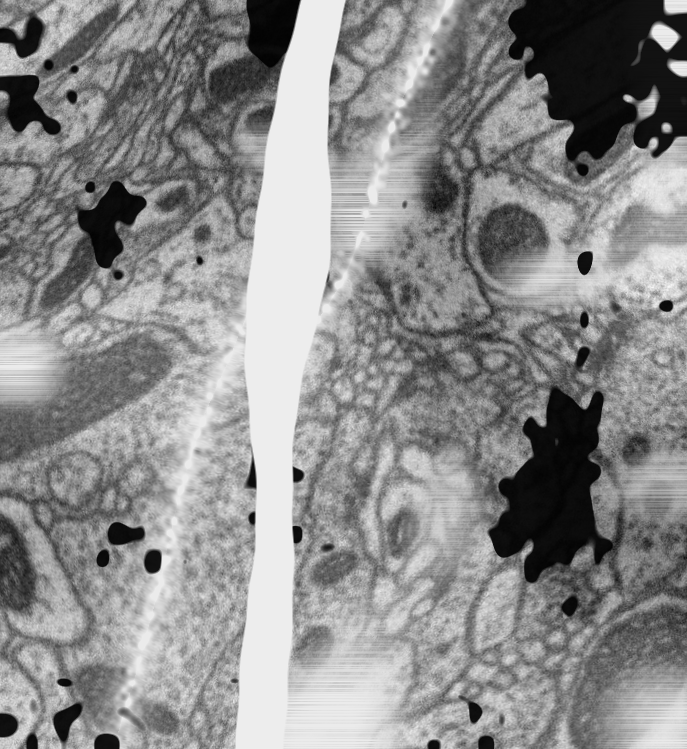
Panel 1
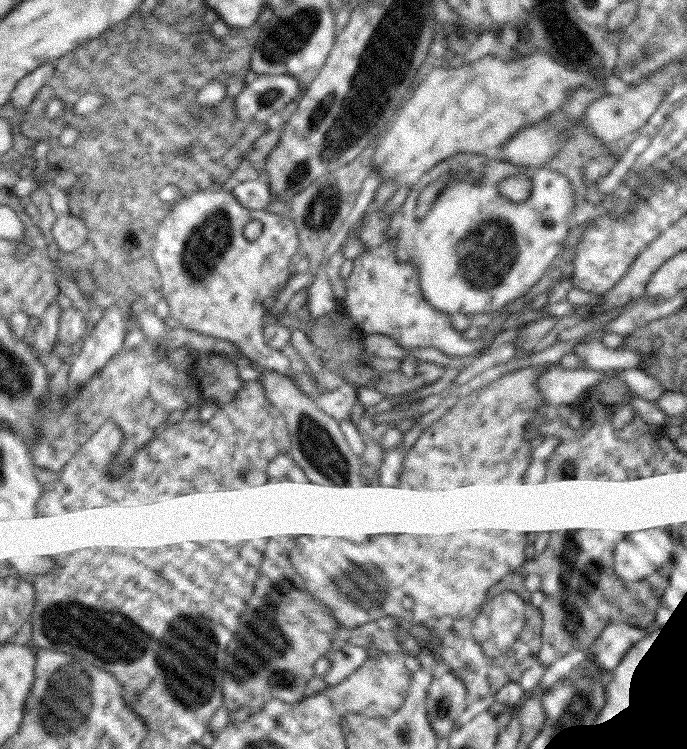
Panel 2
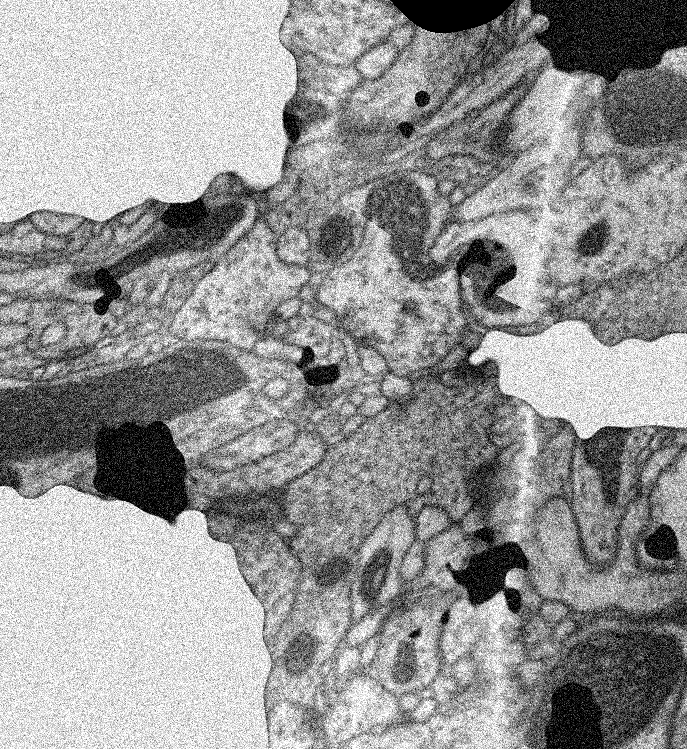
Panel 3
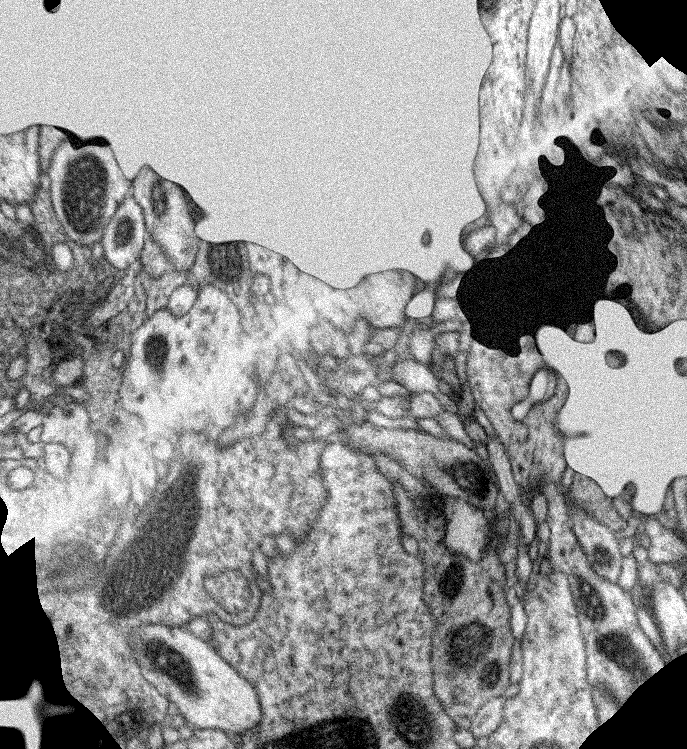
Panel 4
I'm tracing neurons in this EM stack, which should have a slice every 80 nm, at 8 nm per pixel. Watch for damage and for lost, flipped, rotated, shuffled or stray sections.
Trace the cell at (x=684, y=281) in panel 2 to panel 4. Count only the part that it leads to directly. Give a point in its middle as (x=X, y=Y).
(x=542, y=35)

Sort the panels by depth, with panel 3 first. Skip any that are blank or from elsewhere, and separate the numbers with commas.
3, 1, 4, 2

